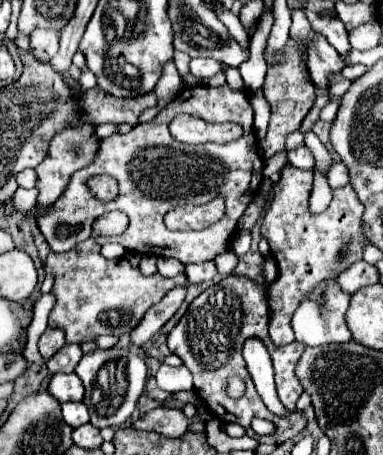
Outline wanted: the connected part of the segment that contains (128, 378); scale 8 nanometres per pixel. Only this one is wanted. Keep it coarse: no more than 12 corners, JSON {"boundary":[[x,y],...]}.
{"boundary":[[86,353],[76,375],[98,429],[124,425],[144,391],[144,359]]}

